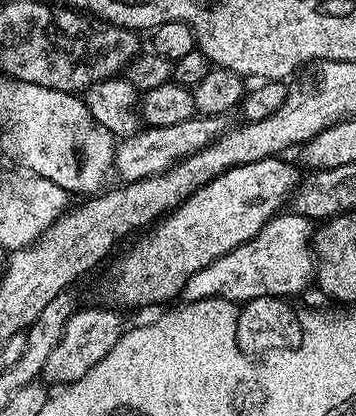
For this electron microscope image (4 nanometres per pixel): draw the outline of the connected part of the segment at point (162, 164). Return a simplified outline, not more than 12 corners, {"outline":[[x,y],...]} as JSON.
{"outline":[[222,114],[147,126],[115,148],[120,183],[165,172],[228,129]]}

